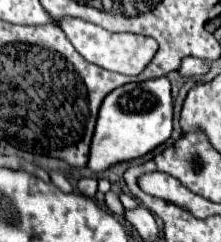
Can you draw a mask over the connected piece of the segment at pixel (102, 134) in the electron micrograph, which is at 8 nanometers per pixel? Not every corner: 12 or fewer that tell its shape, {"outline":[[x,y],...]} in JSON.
{"outline":[[166,77],[106,95],[88,167],[104,171],[172,135]]}

